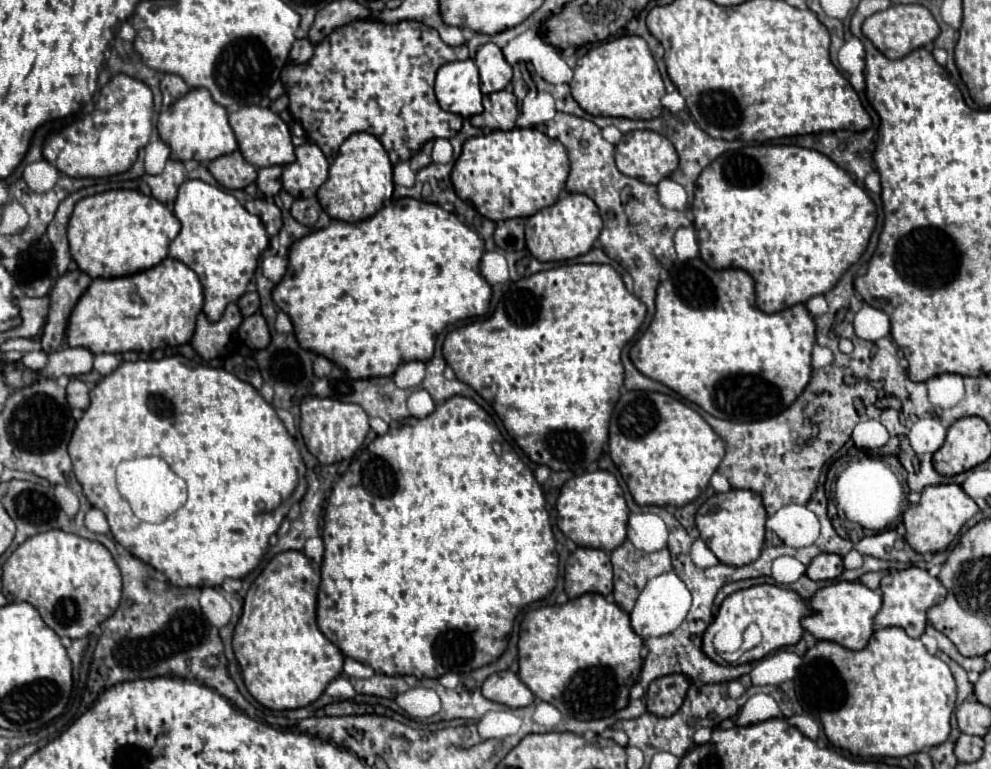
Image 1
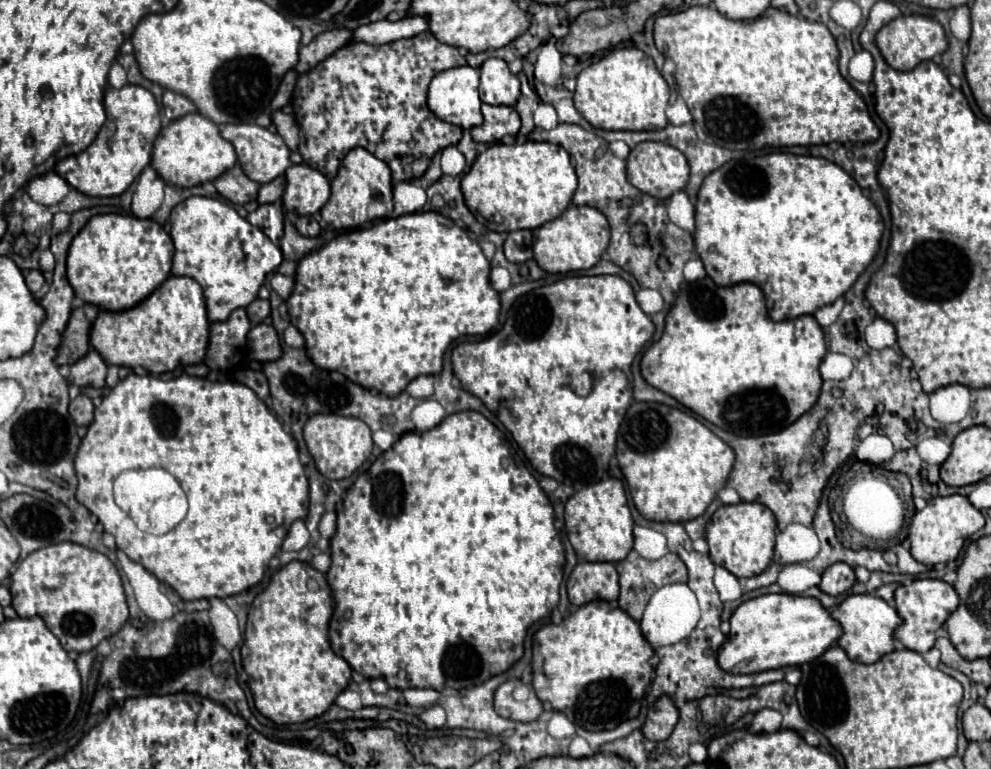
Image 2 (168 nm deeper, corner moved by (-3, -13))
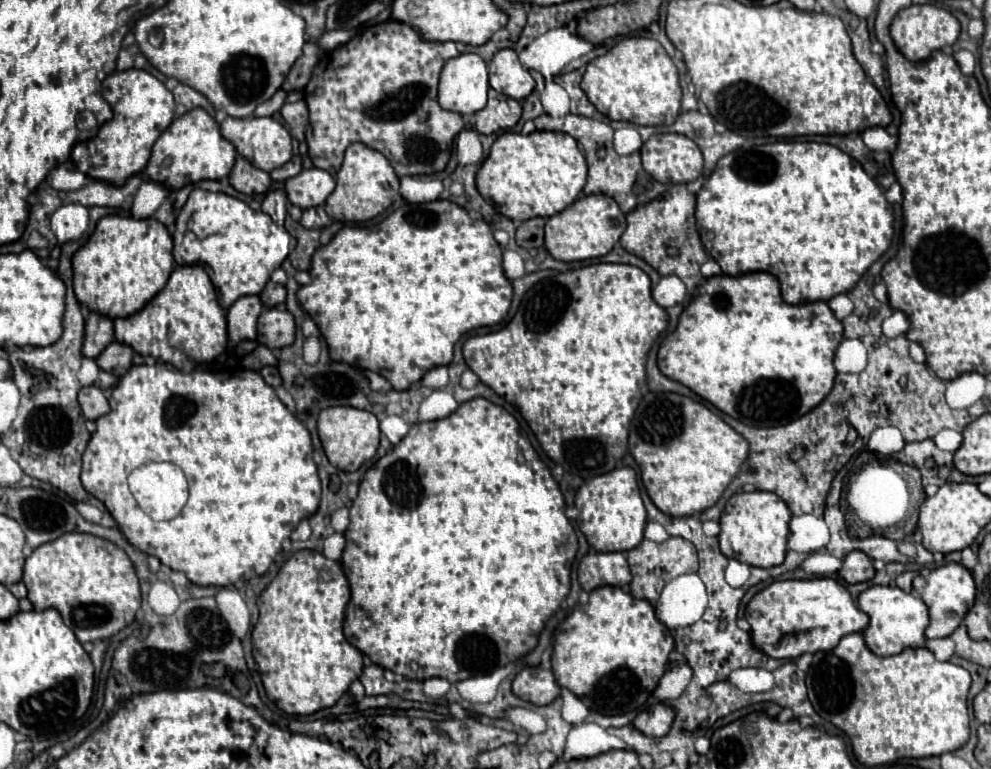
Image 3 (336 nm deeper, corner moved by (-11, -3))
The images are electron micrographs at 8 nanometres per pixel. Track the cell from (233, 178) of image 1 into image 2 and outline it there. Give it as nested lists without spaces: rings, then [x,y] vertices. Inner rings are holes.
[[[239,164],[229,168],[223,176],[219,176],[215,180],[215,188],[231,204],[247,204],[255,200],[259,192],[259,184],[249,180]]]

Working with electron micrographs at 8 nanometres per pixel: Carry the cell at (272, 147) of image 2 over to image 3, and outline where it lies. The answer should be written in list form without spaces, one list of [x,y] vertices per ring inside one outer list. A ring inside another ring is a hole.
[[[227,118],[221,124],[221,134],[225,140],[229,140],[237,154],[241,154],[243,158],[247,158],[253,166],[271,172],[275,168],[279,168],[281,164],[285,164],[287,160],[291,160],[293,156],[293,144],[291,144],[291,134],[287,132],[287,128],[273,120],[273,118]]]

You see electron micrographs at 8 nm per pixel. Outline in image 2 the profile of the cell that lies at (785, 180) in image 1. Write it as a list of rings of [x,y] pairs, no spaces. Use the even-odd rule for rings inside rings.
[[[773,152],[767,156],[757,156],[753,160],[731,160],[731,162],[723,164],[721,168],[717,168],[715,172],[711,172],[711,176],[707,176],[707,180],[703,180],[701,190],[697,194],[697,204],[695,204],[695,250],[701,258],[707,274],[719,286],[733,286],[739,282],[757,284],[765,294],[767,312],[769,312],[771,320],[775,320],[775,322],[781,322],[787,318],[797,318],[803,314],[813,314],[817,308],[833,304],[837,298],[841,298],[855,284],[855,280],[869,266],[869,262],[873,260],[873,256],[879,248],[881,232],[883,232],[881,214],[875,208],[875,204],[869,198],[865,198],[859,184],[837,164],[833,164],[825,158],[815,158],[815,156],[795,156],[795,154],[787,154],[787,152]]]

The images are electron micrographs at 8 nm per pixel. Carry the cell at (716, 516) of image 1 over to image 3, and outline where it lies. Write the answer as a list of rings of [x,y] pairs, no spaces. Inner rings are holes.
[[[755,490],[751,494],[747,492],[733,494],[727,500],[725,510],[721,514],[721,532],[719,532],[721,552],[727,558],[737,558],[739,562],[745,562],[749,566],[759,566],[759,568],[779,566],[787,554],[789,520],[791,520],[791,510],[773,492]]]

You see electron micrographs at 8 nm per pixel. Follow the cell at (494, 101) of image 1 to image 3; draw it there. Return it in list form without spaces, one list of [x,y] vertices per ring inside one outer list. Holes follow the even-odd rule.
[[[489,88],[489,102],[483,110],[473,114],[475,128],[481,134],[495,134],[507,128],[513,128],[521,118],[521,104],[505,94]]]

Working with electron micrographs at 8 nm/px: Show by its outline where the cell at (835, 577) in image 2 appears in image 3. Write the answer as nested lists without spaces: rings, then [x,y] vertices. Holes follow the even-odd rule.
[[[853,550],[845,556],[843,560],[843,568],[839,570],[841,578],[847,584],[857,584],[857,582],[867,582],[875,576],[875,568],[873,568],[873,560],[863,554],[861,550]]]

